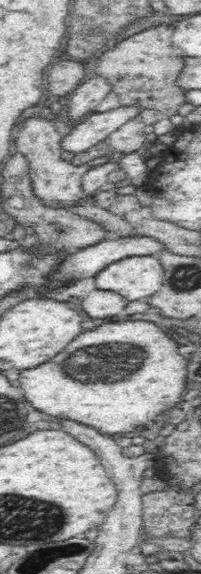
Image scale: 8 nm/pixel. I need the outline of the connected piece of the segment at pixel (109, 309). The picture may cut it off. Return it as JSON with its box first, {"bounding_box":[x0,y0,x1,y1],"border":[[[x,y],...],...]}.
{"bounding_box":[80,289,128,318],"border":[[[96,289],[82,298],[80,312],[86,312],[92,318],[112,318],[120,314],[120,310],[126,308],[127,304],[128,300],[117,292]]]}

